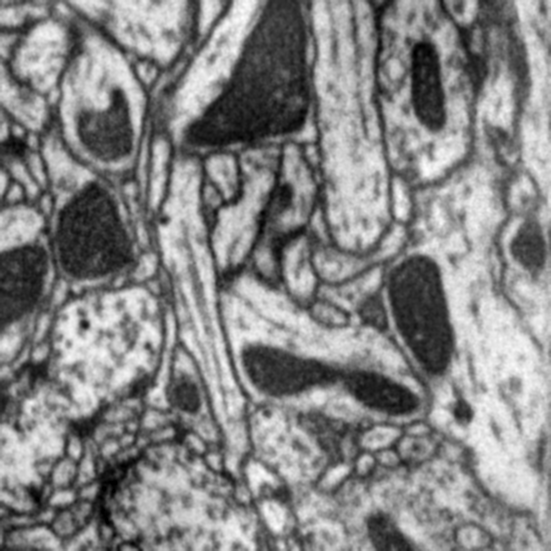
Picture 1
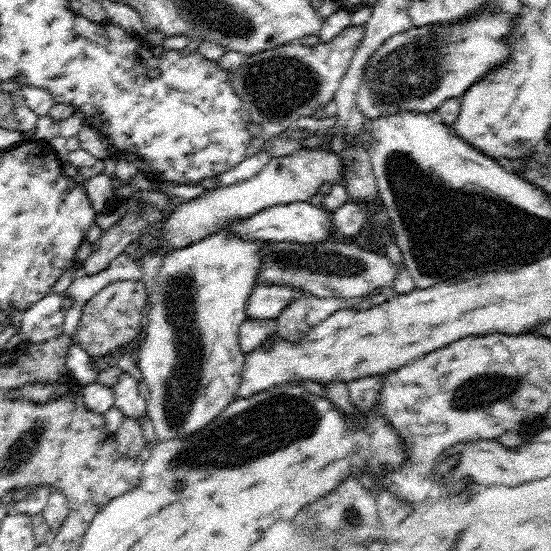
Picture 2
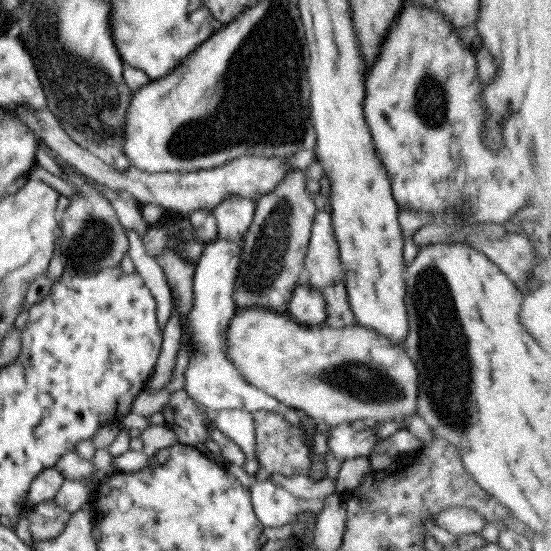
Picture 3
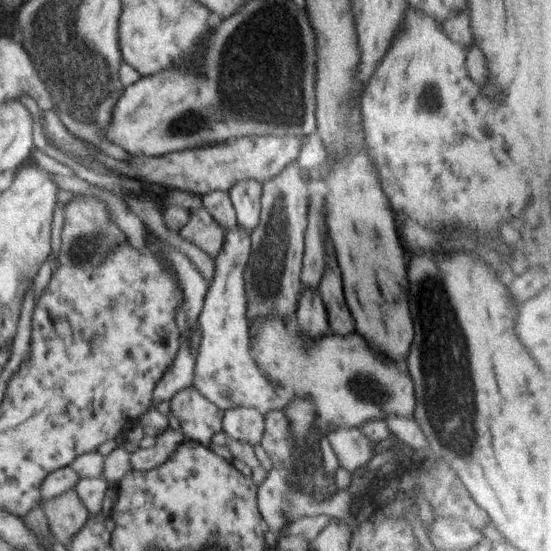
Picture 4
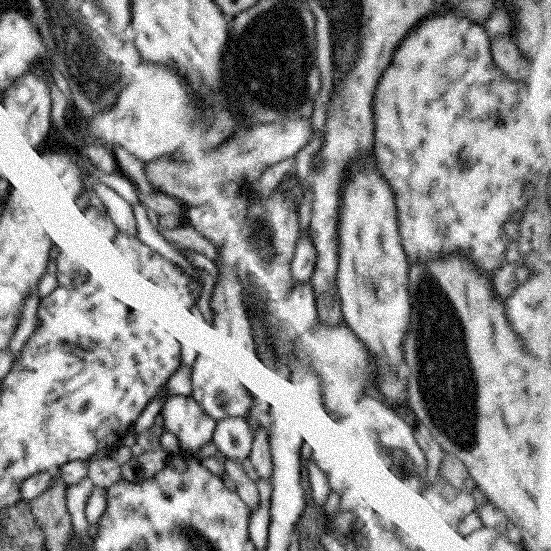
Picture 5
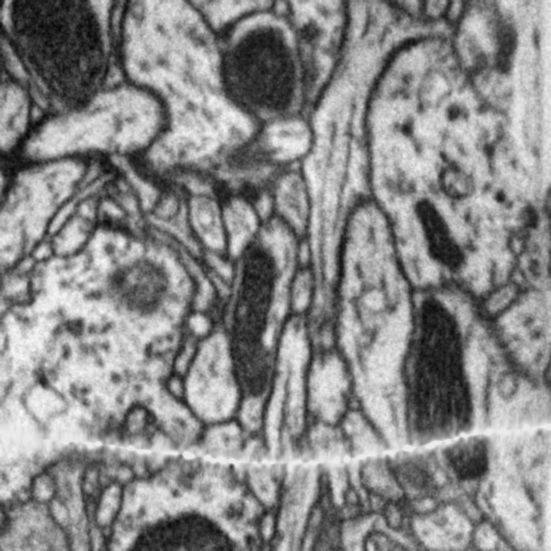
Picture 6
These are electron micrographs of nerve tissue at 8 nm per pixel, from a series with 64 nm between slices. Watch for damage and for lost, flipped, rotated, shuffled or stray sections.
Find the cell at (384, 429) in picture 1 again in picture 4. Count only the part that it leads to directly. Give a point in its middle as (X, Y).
(354, 451)

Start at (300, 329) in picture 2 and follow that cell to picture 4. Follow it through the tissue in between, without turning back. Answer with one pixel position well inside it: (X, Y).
(313, 264)

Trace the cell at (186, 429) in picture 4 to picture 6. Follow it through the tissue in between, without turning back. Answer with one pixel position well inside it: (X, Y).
(99, 330)

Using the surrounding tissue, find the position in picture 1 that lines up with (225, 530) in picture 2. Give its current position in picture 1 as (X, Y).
(517, 371)

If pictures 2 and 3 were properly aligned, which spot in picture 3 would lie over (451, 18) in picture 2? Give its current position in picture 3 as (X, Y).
(40, 65)

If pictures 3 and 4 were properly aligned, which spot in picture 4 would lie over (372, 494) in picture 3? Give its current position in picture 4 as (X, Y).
(380, 501)

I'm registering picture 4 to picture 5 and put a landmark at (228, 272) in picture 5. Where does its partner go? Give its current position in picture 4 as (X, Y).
(233, 277)

